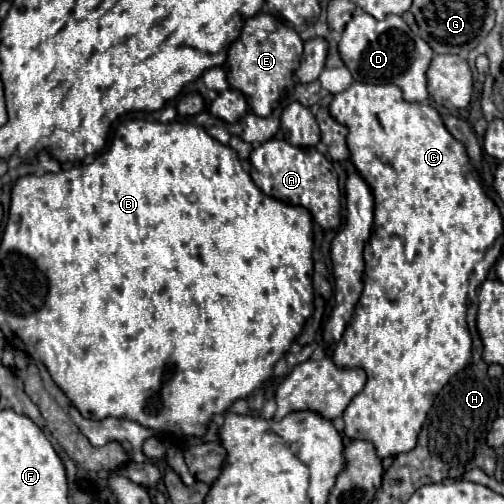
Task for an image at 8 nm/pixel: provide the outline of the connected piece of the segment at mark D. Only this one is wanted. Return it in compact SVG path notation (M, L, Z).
M356 12L346 24L342 38L338 42L338 52L354 80L366 84L394 84L402 90L404 100L408 102L426 102L426 70L434 56L432 48L414 34L400 16L388 16L382 22L376 22L366 12Z

